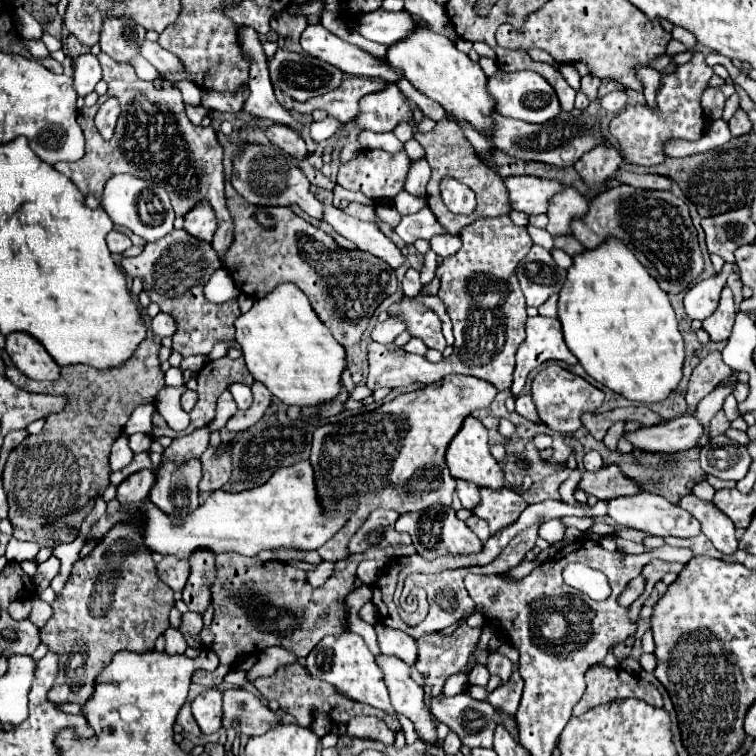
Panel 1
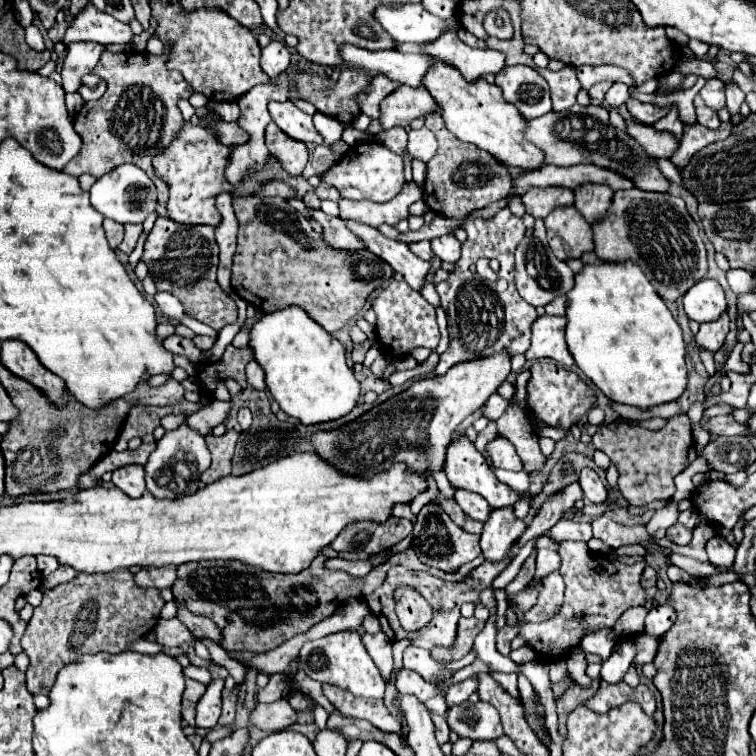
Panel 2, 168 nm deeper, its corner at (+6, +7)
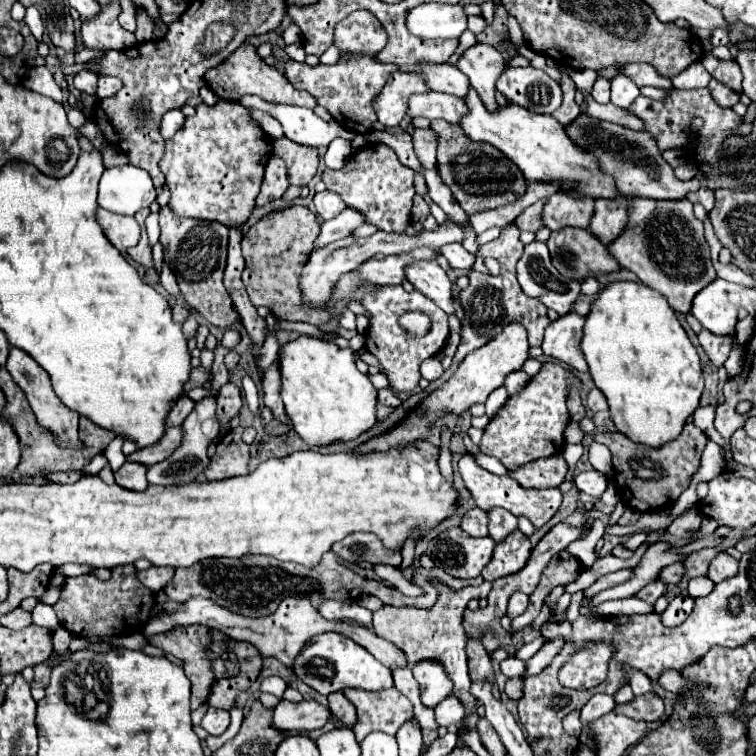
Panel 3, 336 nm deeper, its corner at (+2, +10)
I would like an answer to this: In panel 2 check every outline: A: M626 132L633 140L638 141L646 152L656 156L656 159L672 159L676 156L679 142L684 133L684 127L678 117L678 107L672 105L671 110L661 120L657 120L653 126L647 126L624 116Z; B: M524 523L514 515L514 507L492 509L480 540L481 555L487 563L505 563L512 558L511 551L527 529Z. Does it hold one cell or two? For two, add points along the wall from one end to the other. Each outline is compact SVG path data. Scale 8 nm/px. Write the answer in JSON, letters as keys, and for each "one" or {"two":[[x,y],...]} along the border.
{"A":{"two":[[653,126],[656,130],[667,131],[678,143]]},"B":"one"}

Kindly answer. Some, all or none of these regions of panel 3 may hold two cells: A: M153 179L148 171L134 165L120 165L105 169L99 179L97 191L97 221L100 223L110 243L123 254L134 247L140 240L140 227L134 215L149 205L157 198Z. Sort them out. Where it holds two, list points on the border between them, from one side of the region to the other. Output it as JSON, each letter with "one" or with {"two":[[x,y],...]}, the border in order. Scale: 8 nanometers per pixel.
{"A":{"two":[[99,208],[102,207],[112,212],[133,216]]}}

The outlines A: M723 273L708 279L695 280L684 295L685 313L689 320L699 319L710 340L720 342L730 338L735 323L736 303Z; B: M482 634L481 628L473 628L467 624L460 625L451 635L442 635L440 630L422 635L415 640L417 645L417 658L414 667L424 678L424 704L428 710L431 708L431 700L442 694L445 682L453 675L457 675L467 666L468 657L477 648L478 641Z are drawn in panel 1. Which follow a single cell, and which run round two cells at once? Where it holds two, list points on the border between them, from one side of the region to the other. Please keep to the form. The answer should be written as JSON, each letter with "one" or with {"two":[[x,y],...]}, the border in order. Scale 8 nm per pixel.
{"A":{"two":[[725,283],[721,288],[713,312],[703,322]]},"B":"one"}

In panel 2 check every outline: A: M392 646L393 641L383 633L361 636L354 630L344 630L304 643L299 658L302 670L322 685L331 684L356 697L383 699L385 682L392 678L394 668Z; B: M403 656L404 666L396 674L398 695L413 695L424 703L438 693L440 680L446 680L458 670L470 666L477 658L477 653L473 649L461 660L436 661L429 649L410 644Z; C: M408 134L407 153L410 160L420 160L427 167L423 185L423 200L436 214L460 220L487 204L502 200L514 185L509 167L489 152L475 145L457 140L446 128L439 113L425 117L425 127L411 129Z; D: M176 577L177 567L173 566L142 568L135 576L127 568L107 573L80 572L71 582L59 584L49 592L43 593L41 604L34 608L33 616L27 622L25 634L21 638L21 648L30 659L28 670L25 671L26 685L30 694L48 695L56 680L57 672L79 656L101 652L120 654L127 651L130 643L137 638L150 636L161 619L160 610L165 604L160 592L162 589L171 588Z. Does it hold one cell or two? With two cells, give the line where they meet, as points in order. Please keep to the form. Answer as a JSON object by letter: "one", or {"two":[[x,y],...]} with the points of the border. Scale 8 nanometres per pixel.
{"A":{"two":[[362,636],[361,642],[385,681]]},"B":{"two":[[403,667],[416,671],[427,682],[436,685]]},"C":{"two":[[424,127],[433,134],[437,142],[436,150],[426,164]]},"D":{"two":[[134,576],[133,579],[141,587],[156,587],[160,590]]}}

